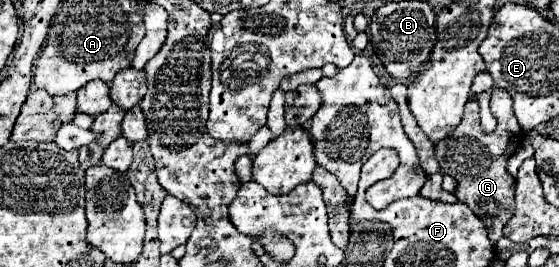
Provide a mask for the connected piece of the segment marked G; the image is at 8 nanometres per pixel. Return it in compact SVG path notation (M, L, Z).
M502 88L492 90L490 108L492 108L492 114L496 114L498 118L498 126L492 134L486 134L480 130L478 106L474 100L470 100L466 104L464 118L456 126L456 130L448 138L444 138L444 142L436 144L436 158L440 162L442 172L466 170L454 176L458 180L456 198L460 202L466 202L472 208L472 212L484 222L488 230L488 238L494 246L502 238L504 224L514 214L514 178L508 174L506 164L508 164L508 158L516 152L516 148L522 144L522 128L512 112L512 96L506 90Z

